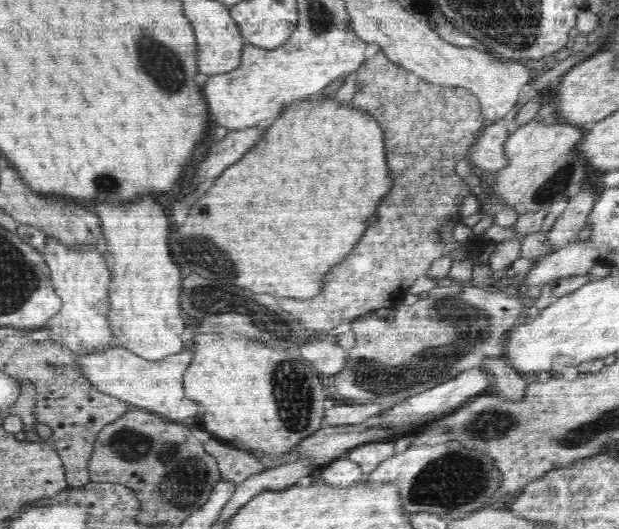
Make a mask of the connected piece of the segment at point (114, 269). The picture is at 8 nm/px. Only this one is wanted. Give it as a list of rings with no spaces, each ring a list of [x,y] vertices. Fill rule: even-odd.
[[[155,197],[143,199],[147,201],[141,201],[137,205],[97,203],[94,211],[99,216],[104,243],[107,243],[103,253],[110,264],[112,284],[106,316],[114,335],[114,345],[127,348],[143,359],[159,361],[168,355],[183,351],[184,341],[181,340],[181,333],[185,327],[181,321],[181,309],[177,301],[181,293],[181,271],[180,266],[173,261],[168,242],[168,237],[173,231],[169,210],[158,204]]]

